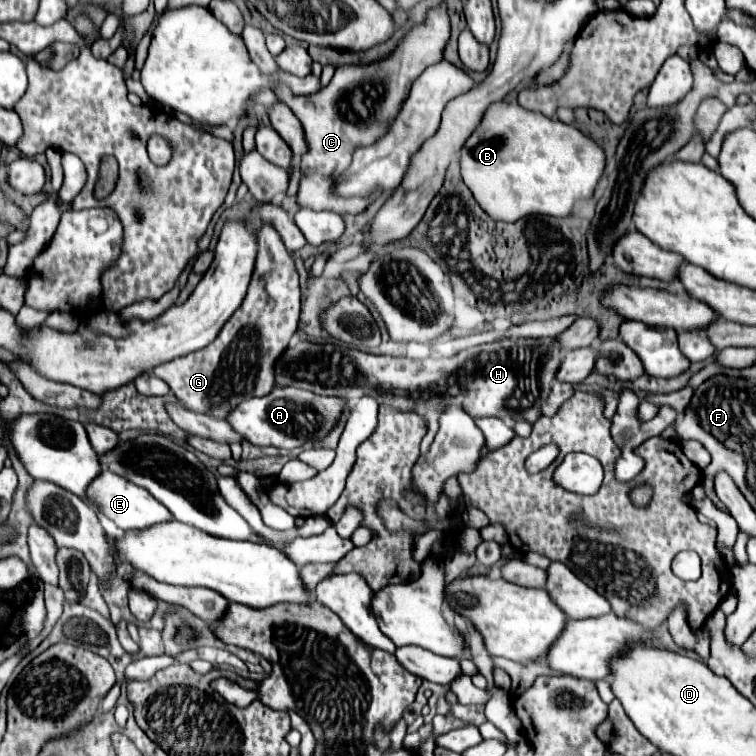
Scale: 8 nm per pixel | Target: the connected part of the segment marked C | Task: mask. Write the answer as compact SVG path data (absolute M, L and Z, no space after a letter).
M444 5L432 9L426 23L416 25L408 37L398 45L390 59L372 65L342 65L336 69L328 87L314 95L292 95L286 87L278 87L276 95L296 113L306 131L310 151L302 155L302 179L297 192L301 208L315 211L330 209L340 215L360 213L370 203L364 199L338 199L332 197L334 177L338 177L352 159L354 147L370 145L378 135L386 133L392 119L398 115L406 95L410 93L412 81L430 65L442 61L442 49L450 37L450 21Z

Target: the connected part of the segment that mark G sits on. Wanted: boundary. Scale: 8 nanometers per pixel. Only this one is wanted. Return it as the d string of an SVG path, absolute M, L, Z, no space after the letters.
M270 225L258 231L258 245L248 295L238 311L224 323L218 337L200 351L160 363L148 371L166 381L176 399L192 411L226 419L242 401L268 395L274 387L274 361L298 329L300 283L294 259Z

